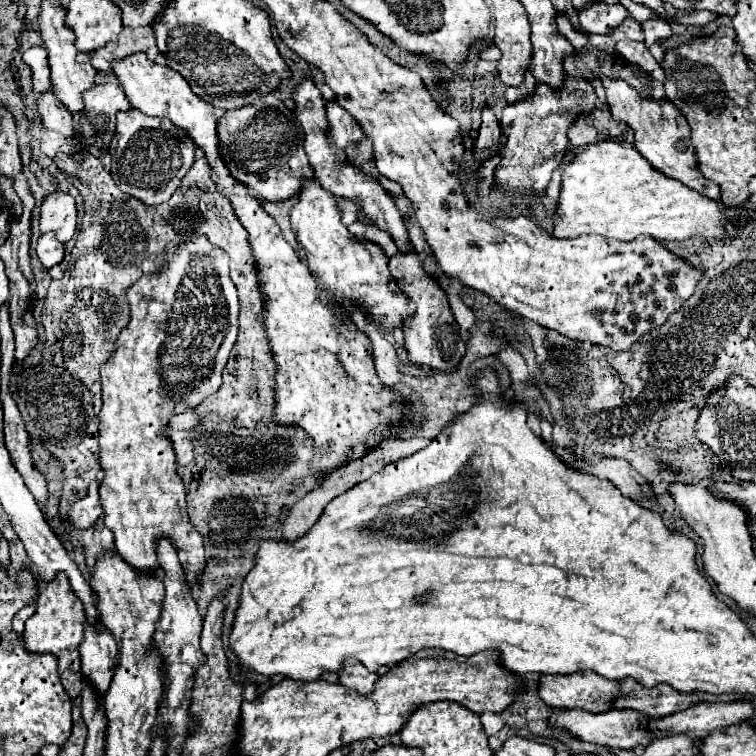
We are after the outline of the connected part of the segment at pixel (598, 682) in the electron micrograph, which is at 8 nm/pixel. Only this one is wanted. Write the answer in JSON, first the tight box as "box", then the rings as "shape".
{"box":[538,672,618,712],"shape":[[[594,672],[574,676],[540,676],[538,696],[552,708],[582,708],[588,712],[606,712],[618,692],[618,682],[606,680]]]}

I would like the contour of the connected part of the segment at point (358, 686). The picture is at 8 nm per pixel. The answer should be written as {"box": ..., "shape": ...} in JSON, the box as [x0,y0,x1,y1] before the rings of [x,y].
{"box":[338,658,376,694],"shape":[[[346,658],[342,662],[342,670],[338,672],[338,682],[350,690],[356,690],[358,694],[370,694],[376,684],[376,678],[376,674],[368,672],[368,668],[354,658]]]}

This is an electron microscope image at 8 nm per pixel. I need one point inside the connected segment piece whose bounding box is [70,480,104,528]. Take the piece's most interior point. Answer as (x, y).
(85, 512)

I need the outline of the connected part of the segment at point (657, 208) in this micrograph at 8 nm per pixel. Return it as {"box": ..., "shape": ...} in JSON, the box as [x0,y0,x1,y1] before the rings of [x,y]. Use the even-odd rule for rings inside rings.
{"box":[552,140,736,242],"shape":[[[606,140],[606,142],[596,142],[596,144],[588,144],[588,146],[582,146],[582,148],[568,150],[564,154],[564,160],[566,160],[566,164],[562,168],[562,190],[560,190],[560,200],[558,200],[558,208],[556,208],[556,216],[554,216],[554,232],[552,232],[558,238],[576,238],[576,236],[582,236],[582,234],[600,234],[600,236],[604,236],[608,240],[614,238],[614,240],[630,242],[630,240],[634,240],[640,234],[648,234],[648,236],[652,236],[656,240],[666,242],[666,240],[686,240],[690,236],[722,236],[724,232],[736,232],[736,228],[732,226],[732,222],[726,220],[726,216],[722,214],[722,210],[726,206],[714,204],[714,200],[706,200],[698,192],[686,188],[682,182],[670,180],[668,176],[662,176],[658,170],[650,168],[650,164],[640,156],[640,152],[636,148],[628,148],[626,144],[622,144],[618,140]]]}

